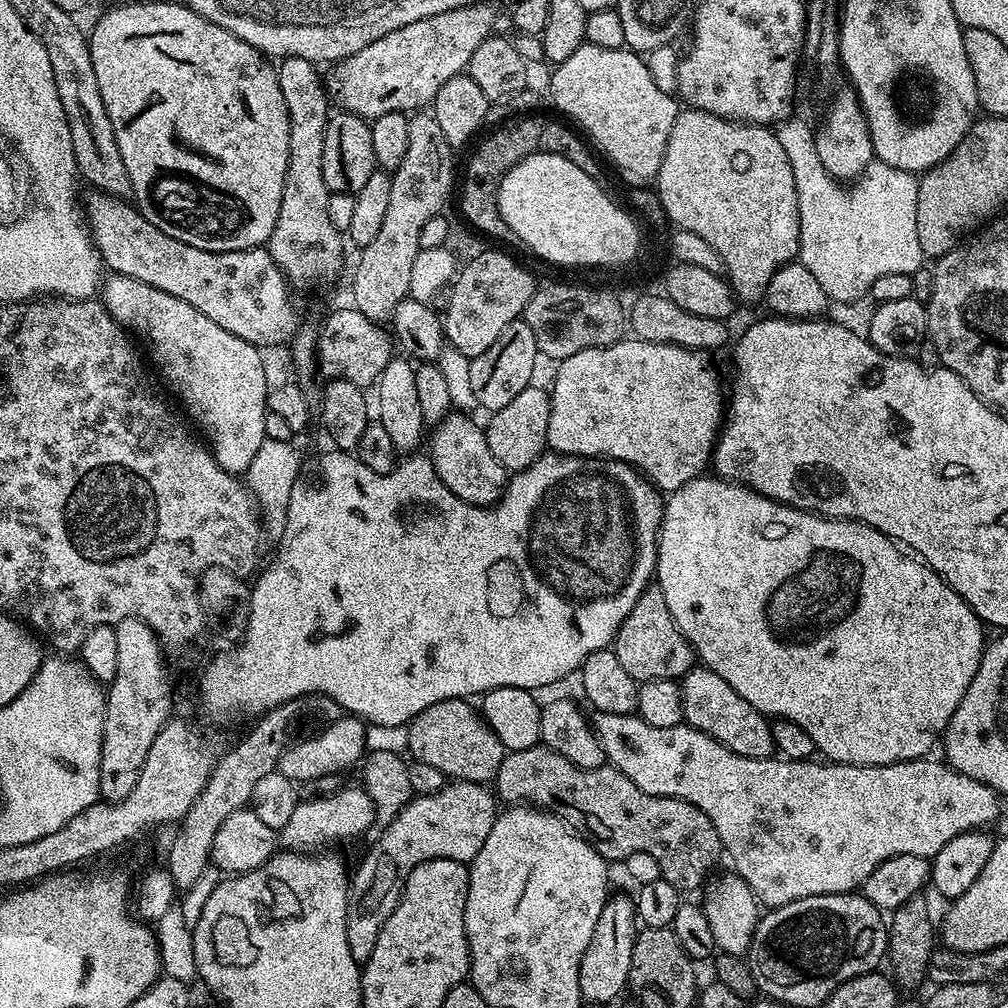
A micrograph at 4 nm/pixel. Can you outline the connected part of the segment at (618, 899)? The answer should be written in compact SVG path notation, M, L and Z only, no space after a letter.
M609 895L602 906L602 914L598 914L598 926L594 926L594 935L590 937L590 946L586 946L586 954L582 954L582 966L578 966L578 986L581 1001L592 1004L608 1004L620 991L628 988L630 974L630 958L634 958L634 942L638 931L636 918L636 902L631 895Z

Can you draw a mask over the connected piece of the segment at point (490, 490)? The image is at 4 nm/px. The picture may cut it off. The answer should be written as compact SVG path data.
M456 414L460 416L448 416L436 429L431 429L432 449L430 455L432 465L442 478L442 482L458 498L462 498L467 504L477 504L483 508L491 508L504 497L504 487L508 485L510 473L508 469L494 458L490 451L488 438L483 427L480 428L471 420L471 415Z

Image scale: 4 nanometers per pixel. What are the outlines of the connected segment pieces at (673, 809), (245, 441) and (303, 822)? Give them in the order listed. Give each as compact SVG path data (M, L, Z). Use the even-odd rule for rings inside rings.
M543 742L505 755L496 771L494 792L509 805L531 806L560 817L595 844L609 862L622 862L635 852L650 854L658 862L660 878L684 894L691 888L699 889L713 875L712 867L722 857L718 830L698 806L673 796L646 794L611 766L574 766Z
M109 275L102 284L102 303L105 310L133 337L141 336L144 339L157 370L168 379L169 386L176 391L176 396L184 403L185 410L200 423L218 466L233 474L247 473L250 462L254 462L254 454L258 454L258 446L262 446L266 439L264 413L270 383L268 384L268 376L264 373L261 349L238 338L238 334L230 334L230 330L222 330L218 322L210 322L210 318L206 318L202 310L194 310L190 302L182 302L182 298L166 294L166 290L146 286L146 282L138 282L138 278Z
M360 787L344 788L328 796L299 801L280 837L291 851L314 852L328 844L354 838L375 825L375 806L367 792Z

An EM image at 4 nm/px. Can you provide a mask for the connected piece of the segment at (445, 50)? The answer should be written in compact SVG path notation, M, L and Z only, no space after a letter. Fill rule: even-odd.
M473 2L466 8L446 10L442 14L410 22L410 26L390 30L390 34L378 38L378 42L370 42L370 46L362 46L362 50L358 50L353 56L335 61L331 65L332 73L326 76L326 91L335 103L336 100L340 103L339 107L343 111L363 116L369 122L377 120L382 114L412 114L417 110L427 109L438 90L442 90L442 86L446 86L450 78L461 75L467 69L471 55L493 33L493 24L493 8L488 4Z

